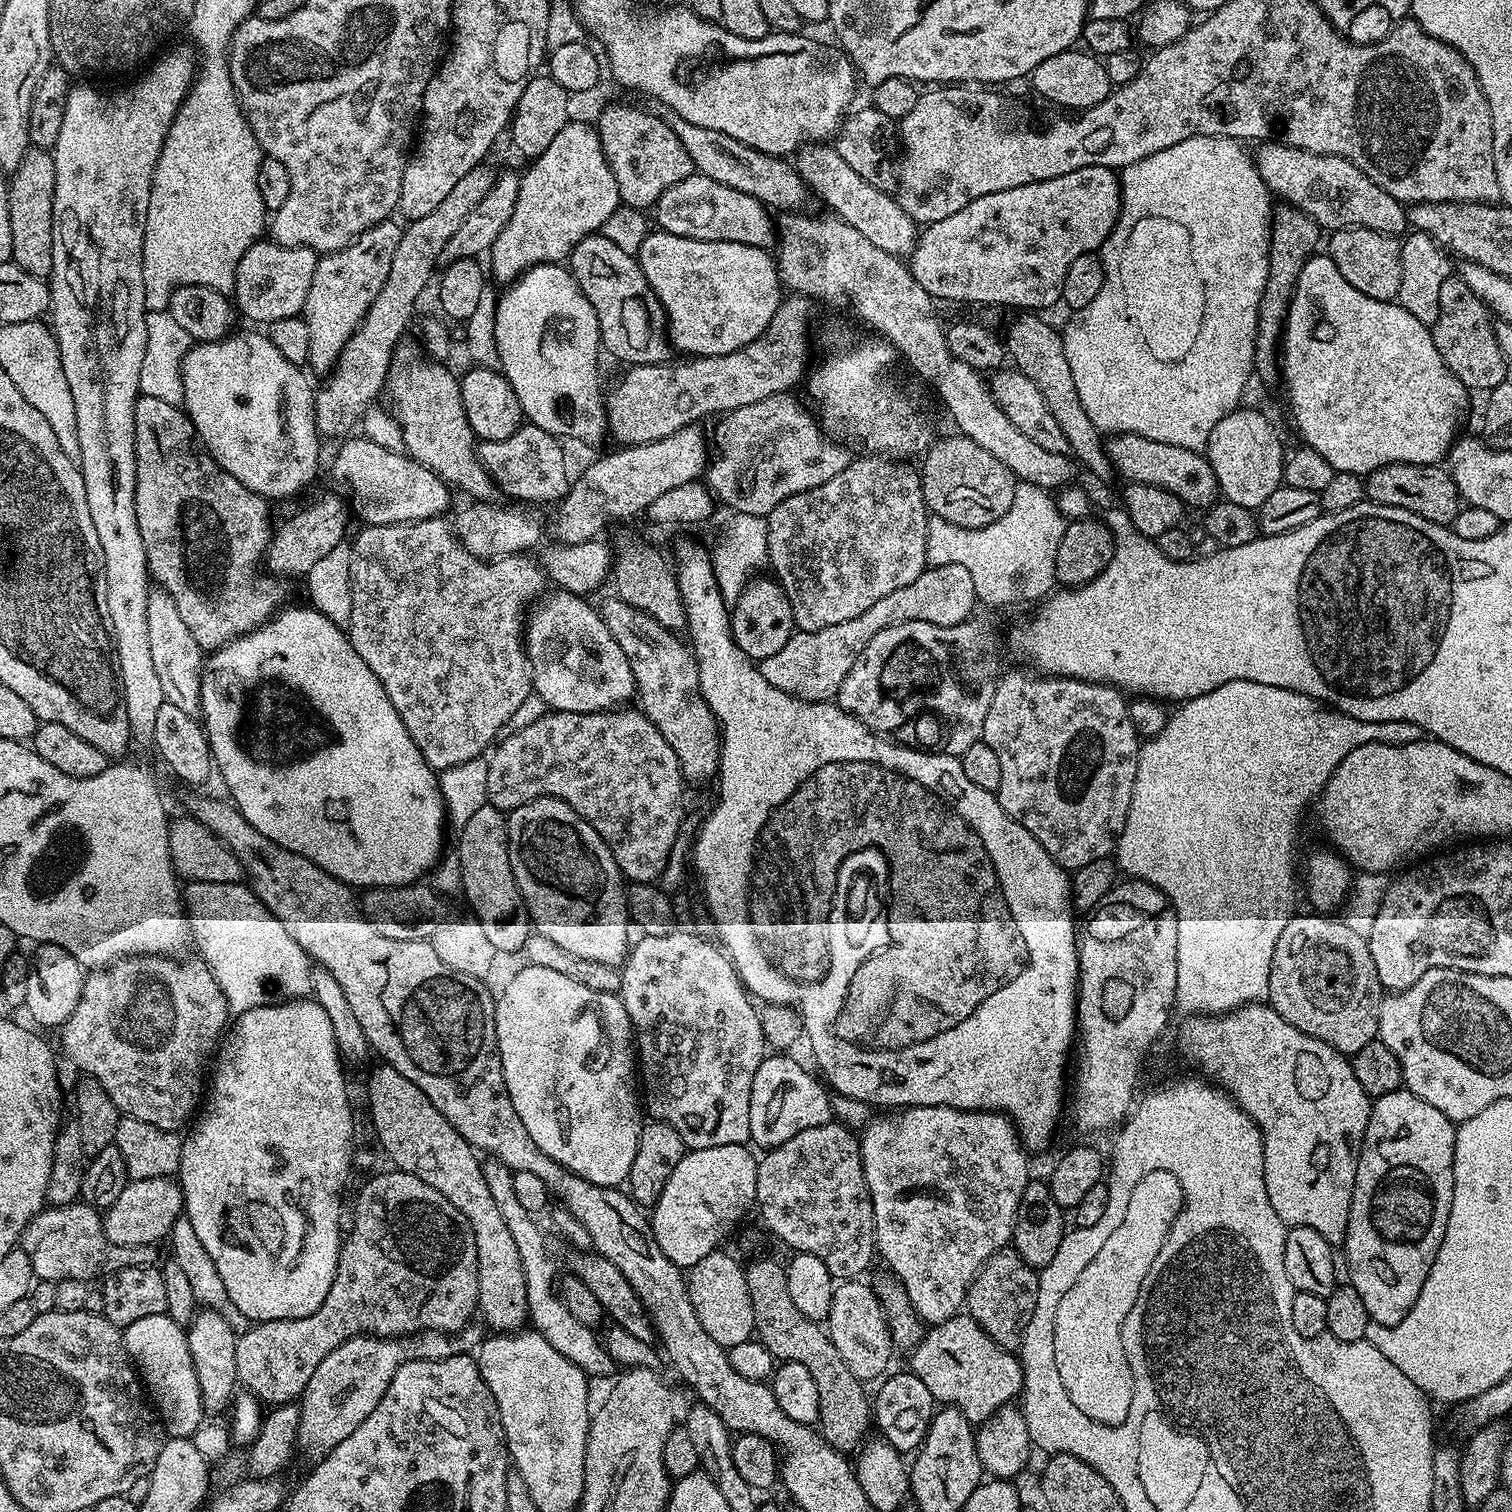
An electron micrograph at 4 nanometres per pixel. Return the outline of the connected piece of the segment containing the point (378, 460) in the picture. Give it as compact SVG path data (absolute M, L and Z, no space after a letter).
M356 435L348 438L353 440L345 439L345 444L337 450L332 460L332 476L345 488L351 511L355 515L357 512L365 525L405 524L445 515L450 488L437 472L422 466L403 451L378 446L378 442L367 436Z

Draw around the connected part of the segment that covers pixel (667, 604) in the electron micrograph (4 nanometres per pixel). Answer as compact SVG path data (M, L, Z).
M624 536L614 544L614 559L610 573L611 583L616 583L615 595L630 606L650 614L658 623L667 628L680 630L687 625L688 613L680 597L680 587L673 569L664 561L664 556L656 548L651 548L636 536Z

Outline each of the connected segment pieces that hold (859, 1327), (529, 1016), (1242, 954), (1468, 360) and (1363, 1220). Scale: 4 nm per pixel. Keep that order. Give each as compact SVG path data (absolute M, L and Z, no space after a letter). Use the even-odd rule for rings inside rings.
M849 1279L836 1284L826 1331L838 1354L842 1354L842 1362L850 1366L850 1374L854 1374L861 1382L876 1382L889 1371L888 1363L894 1357L894 1349L878 1298L867 1283L860 1283L862 1282L859 1279Z
M528 964L521 972L516 972L508 980L508 985L495 997L496 1002L496 1045L500 1051L502 1074L506 1082L506 1090L510 1094L510 1102L514 1102L514 1110L518 1110L518 1118L522 1118L522 1126L526 1126L530 1138L534 1138L538 1150L554 1162L558 1162L566 1170L586 1178L586 1182L597 1184L603 1188L615 1188L623 1185L628 1178L628 1171L634 1162L634 1154L638 1150L638 1138L642 1127L642 1100L638 1095L638 1064L634 1059L634 1033L632 1023L626 1014L626 1006L615 992L599 992L590 990L590 986L582 986L574 978L566 978L566 974L558 974L558 970L546 970L546 966Z
M1249 680L1226 682L1198 698L1183 701L1177 708L1180 709L1169 715L1158 735L1149 736L1141 743L1130 810L1116 842L1114 860L1125 877L1145 880L1147 884L1152 884L1159 892L1163 892L1176 912L1180 973L1175 1007L1188 1012L1187 1014L1223 1014L1232 1012L1241 1004L1255 1004L1267 997L1270 986L1270 958L1274 958L1274 946L1278 946L1278 938L1288 921L1288 904L1296 900L1295 894L1292 893L1292 843L1296 840L1296 831L1300 828L1304 807L1308 803L1309 807L1319 797L1337 766L1352 750L1358 750L1358 746L1409 744L1421 740L1422 733L1418 726L1414 726L1414 722L1362 722L1358 718L1347 716L1345 712L1338 712L1329 705L1321 704L1306 694Z
M1449 278L1442 282L1442 290L1438 293L1438 314L1440 316L1431 329L1434 346L1438 346L1442 362L1446 362L1457 380L1469 390L1497 388L1506 374L1506 362L1498 346L1494 320L1487 306L1466 286L1462 278Z
M1401 1090L1382 1094L1372 1100L1372 1113L1366 1126L1364 1141L1360 1147L1358 1158L1358 1170L1354 1178L1354 1194L1350 1202L1350 1222L1346 1228L1346 1238L1342 1245L1344 1260L1348 1263L1347 1283L1351 1284L1354 1290L1362 1297L1362 1303L1366 1305L1366 1314L1373 1324L1380 1324L1386 1330L1402 1322L1406 1314L1418 1302L1418 1294L1422 1294L1422 1285L1430 1274L1430 1266L1434 1266L1434 1258L1438 1254L1438 1246L1442 1246L1442 1238L1446 1234L1446 1222L1450 1218L1450 1206L1454 1198L1454 1146L1456 1145L1457 1125L1442 1114L1442 1110L1434 1110L1430 1102L1422 1102L1422 1098L1415 1096L1413 1092Z

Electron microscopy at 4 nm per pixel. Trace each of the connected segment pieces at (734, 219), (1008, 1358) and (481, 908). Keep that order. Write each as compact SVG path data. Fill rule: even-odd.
M699 174L688 176L663 192L655 202L655 212L659 231L678 234L682 238L742 242L765 250L774 244L774 220L768 217L771 216L769 209L758 202L758 198Z
M967 1314L933 1324L910 1353L910 1371L930 1390L933 1401L957 1408L973 1426L979 1426L1009 1407L1024 1390L1024 1367L1015 1351L998 1346ZM941 1400L941 1401L940 1401Z
M490 803L478 806L478 810L468 819L466 826L458 829L458 836L460 845L454 848L454 852L460 857L460 887L462 896L468 899L468 904L472 907L471 915L482 926L490 946L494 946L497 953L519 953L530 935L530 921L510 866L508 821L505 813Z

